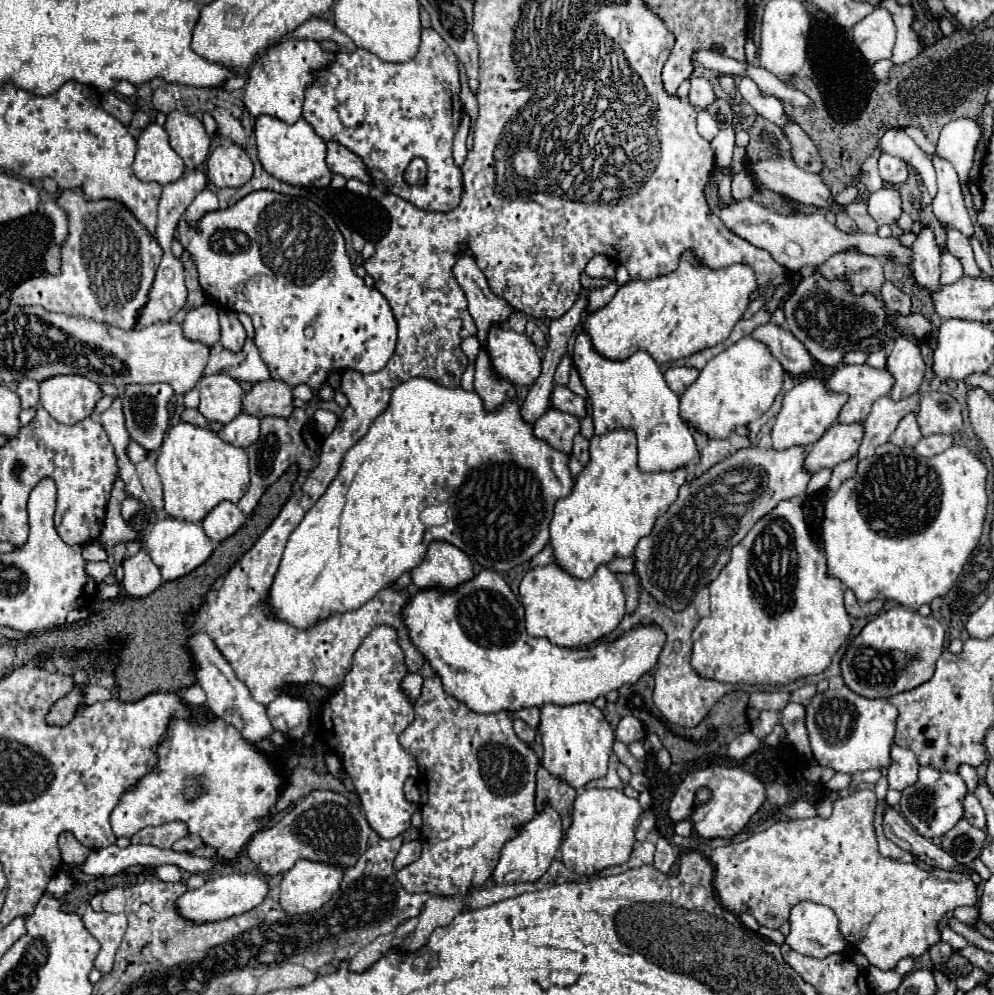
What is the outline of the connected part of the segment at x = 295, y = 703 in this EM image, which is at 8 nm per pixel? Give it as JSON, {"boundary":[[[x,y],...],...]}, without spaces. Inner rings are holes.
{"boundary":[[[278,695],[266,705],[268,717],[274,729],[280,729],[286,737],[304,737],[310,723],[310,707],[304,699],[290,695]]]}

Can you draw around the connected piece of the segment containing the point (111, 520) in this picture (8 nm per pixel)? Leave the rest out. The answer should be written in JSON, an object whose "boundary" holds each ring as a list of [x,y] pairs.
{"boundary":[[[118,479],[114,483],[114,491],[112,497],[108,501],[108,509],[106,509],[106,519],[104,519],[104,529],[100,533],[100,541],[104,547],[112,547],[120,541],[140,541],[140,535],[122,519],[120,515],[120,503],[126,499],[124,497],[124,483]]]}

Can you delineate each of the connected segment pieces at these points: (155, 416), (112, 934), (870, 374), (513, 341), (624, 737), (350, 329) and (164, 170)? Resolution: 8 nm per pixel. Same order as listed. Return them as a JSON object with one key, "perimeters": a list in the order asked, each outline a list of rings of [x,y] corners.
{"perimeters":[[[[168,383],[128,385],[122,403],[130,439],[140,443],[148,453],[160,447],[168,429],[166,403],[174,395]]],[[[88,905],[84,915],[82,915],[82,923],[100,943],[100,951],[94,959],[94,967],[102,975],[106,975],[114,967],[114,953],[116,953],[116,949],[124,937],[124,931],[126,931],[126,915],[124,913],[110,915],[104,911],[96,913]]],[[[840,365],[828,381],[836,393],[848,393],[850,399],[842,407],[840,423],[862,423],[872,409],[872,403],[892,391],[892,375],[888,369],[874,369],[864,365]]],[[[492,327],[486,349],[494,371],[516,385],[532,385],[542,371],[538,349],[524,333]]],[[[624,717],[620,723],[618,723],[618,729],[616,729],[616,739],[622,741],[622,743],[634,743],[634,741],[642,741],[646,737],[646,731],[640,723],[640,719],[636,717]]],[[[252,191],[228,209],[218,209],[218,211],[206,213],[196,225],[192,225],[190,221],[186,221],[186,217],[182,217],[180,223],[178,223],[178,239],[184,247],[184,251],[188,251],[188,255],[196,263],[196,269],[198,269],[198,275],[200,275],[200,287],[206,293],[206,297],[214,305],[218,305],[220,309],[228,307],[228,311],[244,311],[246,315],[250,315],[250,319],[254,323],[254,329],[256,329],[254,343],[260,349],[260,355],[262,355],[264,363],[268,365],[268,369],[272,373],[272,379],[280,379],[280,381],[288,383],[290,387],[306,383],[306,385],[310,385],[310,389],[314,393],[318,393],[320,385],[326,381],[326,377],[332,371],[356,369],[360,373],[376,373],[376,371],[384,369],[386,363],[390,361],[390,357],[394,353],[394,347],[396,347],[396,333],[398,333],[392,309],[390,309],[388,301],[384,299],[384,295],[380,295],[380,291],[368,289],[364,279],[354,273],[350,257],[346,253],[346,247],[344,247],[344,237],[338,231],[334,219],[322,207],[312,203],[310,199],[290,197],[290,195],[282,195],[282,193],[274,193],[274,191]]],[[[150,123],[142,131],[132,171],[140,181],[154,181],[160,185],[178,181],[184,175],[184,161],[170,147],[168,135],[158,123]]]]}

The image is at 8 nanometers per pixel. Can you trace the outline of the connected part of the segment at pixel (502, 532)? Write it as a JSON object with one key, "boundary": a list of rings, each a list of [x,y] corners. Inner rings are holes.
{"boundary":[[[424,377],[408,379],[394,389],[388,409],[374,419],[368,433],[344,455],[336,479],[292,531],[270,589],[274,615],[298,629],[306,629],[330,613],[362,607],[402,573],[420,565],[428,549],[424,539],[428,529],[420,521],[420,513],[428,505],[448,501],[466,481],[470,481],[470,499],[454,499],[456,509],[448,523],[438,527],[438,539],[460,547],[484,569],[498,573],[530,561],[550,539],[548,527],[556,501],[572,493],[574,477],[568,469],[568,459],[568,453],[538,439],[534,425],[520,419],[520,403],[516,399],[502,403],[496,411],[486,411],[474,391],[444,387]],[[434,485],[446,487],[446,499],[434,497]]]}

